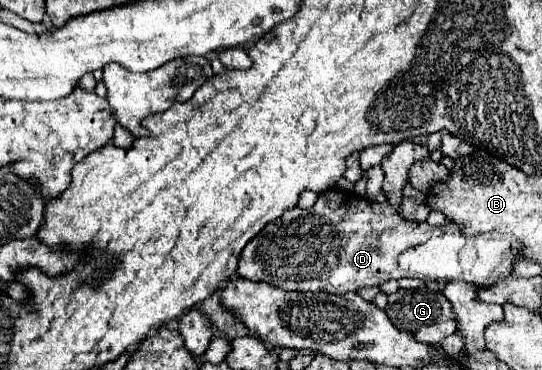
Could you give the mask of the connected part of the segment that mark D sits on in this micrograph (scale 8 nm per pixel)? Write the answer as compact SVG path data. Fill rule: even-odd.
M403 141L393 147L381 166L385 177L382 189L388 201L373 203L341 191L325 191L309 209L285 211L255 235L239 257L237 275L251 281L267 281L285 291L327 291L343 295L359 287L375 287L387 279L417 277L465 281L477 287L503 283L517 261L523 259L523 243L497 231L465 235L463 227L447 221L441 227L415 223L401 217L399 207L403 187L409 183L409 169L415 161L427 159L429 149L419 143Z

